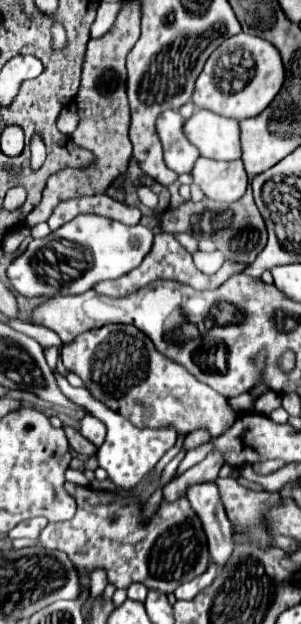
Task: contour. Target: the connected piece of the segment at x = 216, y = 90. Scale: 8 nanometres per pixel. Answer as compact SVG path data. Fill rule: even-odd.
M240 33L240 35L228 37L208 57L208 61L204 65L204 71L200 73L200 77L196 81L192 103L200 109L214 111L216 115L242 121L242 119L248 119L248 117L254 117L254 115L262 113L270 105L270 101L276 97L276 93L280 91L282 81L284 81L284 65L282 65L282 59L280 59L280 53L276 51L276 47L272 43L260 39L260 37ZM224 71L228 71L228 77L234 77L234 71L236 73L238 71L248 71L246 73L248 75L246 85L242 89L230 87L230 91L222 91L222 81L226 79Z

